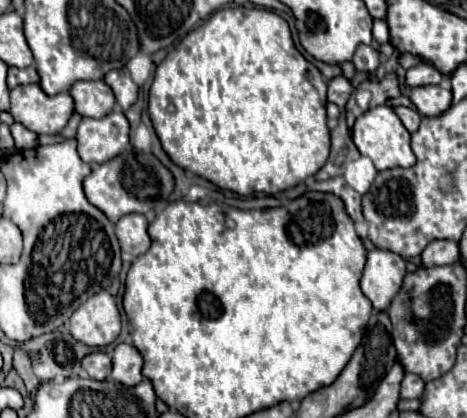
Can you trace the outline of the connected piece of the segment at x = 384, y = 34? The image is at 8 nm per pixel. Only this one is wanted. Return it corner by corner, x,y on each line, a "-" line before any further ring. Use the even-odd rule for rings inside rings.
376,19
372,33
374,33
374,39
376,39
378,43
388,43
388,41
390,41
390,29
388,29
388,23
386,23
386,21

